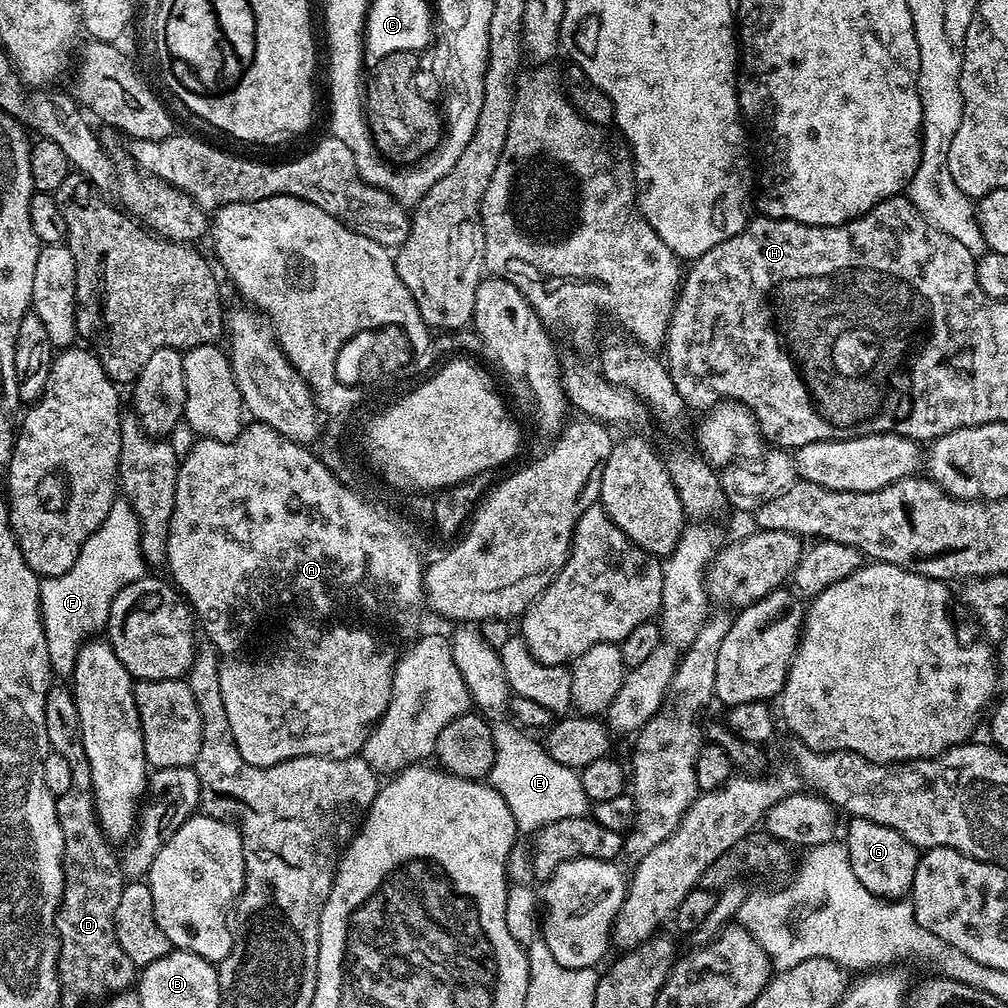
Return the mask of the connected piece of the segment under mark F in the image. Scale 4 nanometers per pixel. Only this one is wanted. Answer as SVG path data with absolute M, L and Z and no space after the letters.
M118 498L113 502L106 522L102 522L102 526L98 526L98 530L94 530L94 534L90 534L90 538L86 538L74 566L70 566L70 570L66 570L66 574L49 576L40 581L40 613L44 619L44 633L53 673L60 675L61 672L64 675L61 677L71 677L80 647L89 638L95 637L99 633L96 632L99 628L101 631L107 625L110 606L114 602L118 590L122 590L122 586L140 579L145 572L144 555L140 549L140 523L136 515L132 513L128 501Z

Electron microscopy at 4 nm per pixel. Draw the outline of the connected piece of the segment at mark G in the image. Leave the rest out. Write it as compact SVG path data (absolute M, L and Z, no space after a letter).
M851 817L846 828L844 843L850 854L850 866L857 875L858 882L870 893L884 900L905 899L911 891L914 871L920 857L919 849L907 842L904 835L881 823L866 818Z

